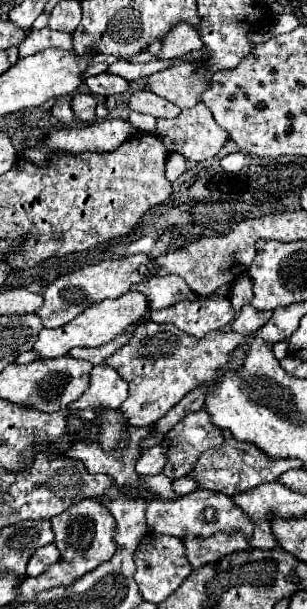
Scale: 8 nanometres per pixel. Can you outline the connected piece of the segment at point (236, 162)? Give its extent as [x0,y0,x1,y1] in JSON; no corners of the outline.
[221,153,245,174]

